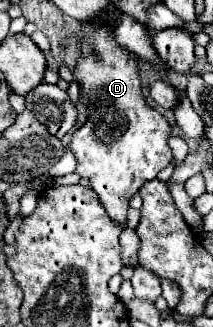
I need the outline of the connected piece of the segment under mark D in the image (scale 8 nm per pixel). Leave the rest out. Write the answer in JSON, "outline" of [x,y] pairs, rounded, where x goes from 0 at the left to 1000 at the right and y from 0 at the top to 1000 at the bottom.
{"outline":[[[404,73],[376,92],[394,147],[385,183],[357,202],[357,245],[413,300],[413,367],[347,404],[329,459],[347,465],[376,538],[413,538],[423,569],[460,593],[516,673],[545,685],[601,685],[610,606],[704,550],[742,538],[808,489],[808,465],[779,440],[798,416],[789,367],[714,336],[657,287],[648,177],[563,147],[535,104],[488,73]]]}

